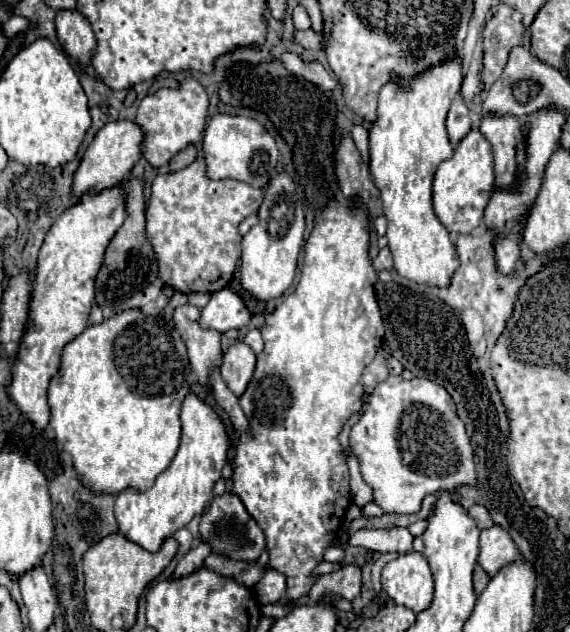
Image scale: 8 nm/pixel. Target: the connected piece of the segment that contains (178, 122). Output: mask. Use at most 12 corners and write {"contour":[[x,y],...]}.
{"contour":[[193,78],[145,96],[133,120],[161,168],[199,144],[209,100]]}

